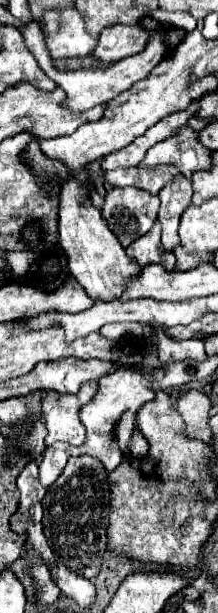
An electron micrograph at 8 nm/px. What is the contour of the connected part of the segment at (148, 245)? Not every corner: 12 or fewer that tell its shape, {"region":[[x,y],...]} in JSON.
{"region":[[160,222],[126,248],[138,266],[174,268],[174,254],[160,244]]}

